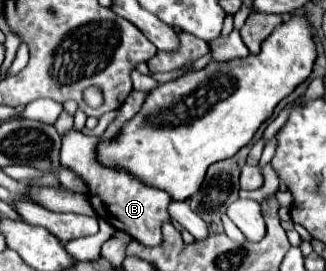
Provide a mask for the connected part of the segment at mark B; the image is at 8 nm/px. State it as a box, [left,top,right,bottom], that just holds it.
[60,91,170,247]

